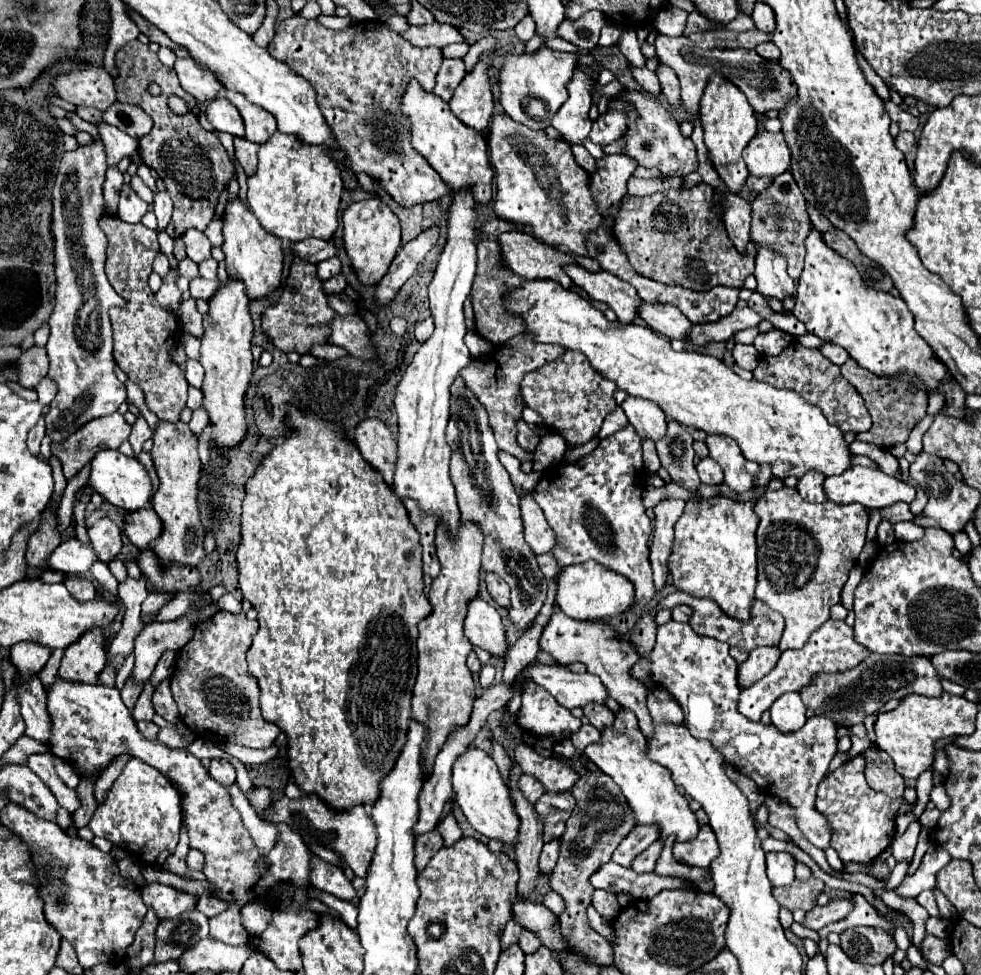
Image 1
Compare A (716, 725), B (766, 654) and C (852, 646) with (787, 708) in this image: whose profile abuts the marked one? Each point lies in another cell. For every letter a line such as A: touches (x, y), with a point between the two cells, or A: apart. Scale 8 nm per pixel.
A: touches (787, 731)
B: apart
C: touches (781, 695)

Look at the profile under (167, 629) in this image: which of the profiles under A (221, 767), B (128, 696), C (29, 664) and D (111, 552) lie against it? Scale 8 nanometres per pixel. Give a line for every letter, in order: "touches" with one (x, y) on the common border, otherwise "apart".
A: apart
B: touches (135, 683)
C: apart
D: apart

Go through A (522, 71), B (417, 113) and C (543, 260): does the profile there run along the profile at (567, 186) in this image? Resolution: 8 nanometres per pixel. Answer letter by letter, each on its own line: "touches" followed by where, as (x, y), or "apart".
A: touches (522, 123)
B: touches (487, 149)
C: touches (540, 239)

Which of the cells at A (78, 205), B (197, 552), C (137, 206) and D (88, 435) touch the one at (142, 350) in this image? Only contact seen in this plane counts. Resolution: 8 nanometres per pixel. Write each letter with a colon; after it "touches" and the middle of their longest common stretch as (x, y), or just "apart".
A: touches (112, 286)
B: touches (169, 421)
C: touches (126, 221)
D: apart

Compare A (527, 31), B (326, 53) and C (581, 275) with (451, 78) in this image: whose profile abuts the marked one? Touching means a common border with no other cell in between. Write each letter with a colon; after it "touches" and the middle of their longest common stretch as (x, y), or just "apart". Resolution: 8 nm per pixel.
A: apart
B: touches (437, 74)
C: apart

